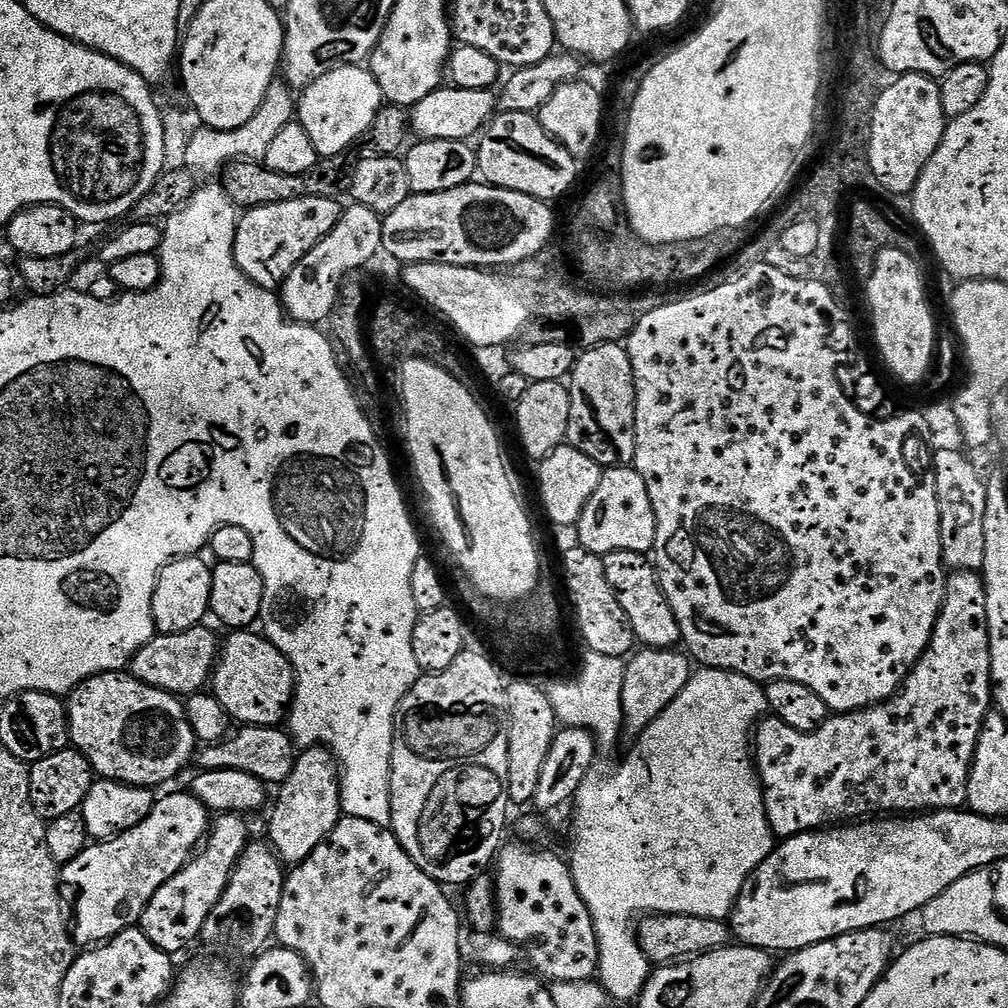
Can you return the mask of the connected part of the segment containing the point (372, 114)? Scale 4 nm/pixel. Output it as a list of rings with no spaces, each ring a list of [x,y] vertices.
[[[346,64],[332,68],[298,96],[298,122],[310,134],[321,158],[342,156],[359,136],[368,136],[384,95],[367,67]]]

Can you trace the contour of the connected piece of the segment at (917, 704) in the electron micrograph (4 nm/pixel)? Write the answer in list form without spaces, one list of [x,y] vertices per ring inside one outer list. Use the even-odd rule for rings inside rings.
[[[953,571],[948,577],[948,589],[944,606],[934,628],[934,634],[928,643],[928,649],[922,658],[912,667],[904,679],[904,684],[889,700],[883,700],[869,708],[857,712],[841,712],[829,715],[823,726],[813,732],[794,730],[794,726],[786,726],[777,716],[769,715],[761,719],[754,730],[754,759],[764,786],[766,814],[777,837],[787,838],[803,832],[814,832],[827,829],[829,826],[840,826],[845,822],[856,822],[861,818],[872,818],[877,814],[924,814],[929,810],[960,810],[968,803],[968,779],[972,770],[972,759],[976,754],[978,738],[984,725],[984,719],[993,707],[992,698],[992,667],[990,666],[990,634],[986,618],[986,586],[980,572]]]

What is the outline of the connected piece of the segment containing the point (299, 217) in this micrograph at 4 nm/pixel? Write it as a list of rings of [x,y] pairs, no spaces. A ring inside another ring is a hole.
[[[298,198],[294,202],[278,202],[277,204],[261,204],[258,208],[249,208],[239,217],[236,226],[236,241],[234,242],[234,254],[240,269],[247,274],[248,279],[253,280],[258,286],[270,288],[273,290],[279,289],[283,285],[284,280],[290,274],[290,270],[294,270],[294,266],[298,266],[298,262],[302,262],[302,258],[306,253],[314,247],[322,238],[326,238],[336,228],[336,223],[340,221],[342,204],[340,200],[331,200],[330,198]]]

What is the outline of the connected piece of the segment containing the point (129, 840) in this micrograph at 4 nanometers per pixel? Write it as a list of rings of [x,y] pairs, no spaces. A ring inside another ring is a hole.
[[[184,790],[172,792],[169,796],[161,795],[152,808],[152,813],[138,826],[134,826],[134,830],[123,832],[112,840],[89,843],[84,852],[78,854],[78,858],[74,858],[62,868],[63,883],[73,884],[80,891],[80,897],[76,900],[76,924],[74,920],[75,943],[80,946],[95,946],[117,936],[122,930],[139,925],[150,898],[154,898],[158,889],[170,882],[174,874],[184,869],[184,865],[192,859],[209,832],[208,807],[197,796],[193,796],[191,791]]]

